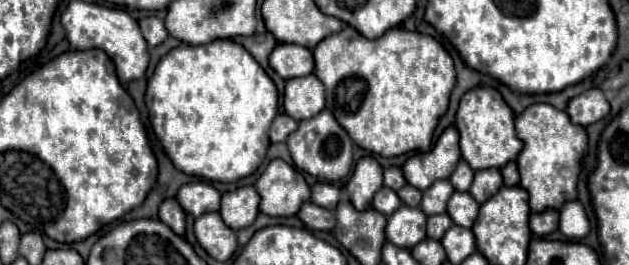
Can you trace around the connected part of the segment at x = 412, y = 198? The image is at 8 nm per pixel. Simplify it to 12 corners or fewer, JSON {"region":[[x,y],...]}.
{"region":[[404,185],[398,191],[402,203],[420,207],[422,191]]}

